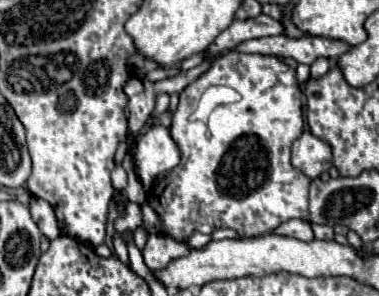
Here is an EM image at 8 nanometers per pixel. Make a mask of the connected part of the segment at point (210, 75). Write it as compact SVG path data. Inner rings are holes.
M229 51L225 55L221 55L219 59L215 59L211 63L211 67L199 77L195 79L191 85L187 85L181 93L179 93L179 107L177 111L173 113L173 121L171 121L171 137L173 141L179 145L179 151L181 151L181 163L167 175L167 185L163 187L161 195L157 197L157 203L159 207L155 207L161 223L163 223L163 233L167 233L169 237L173 237L175 241L179 243L185 243L195 231L199 233L207 233L211 235L215 229L223 229L223 227L229 227L229 229L235 229L239 235L245 235L245 237L257 237L257 235L265 235L269 231L273 231L277 225L293 219L293 217L299 217L299 219L307 219L309 217L309 211L307 211L307 193L309 193L309 183L311 179L305 177L301 171L293 169L291 165L291 145L295 139L299 139L299 135L303 133L303 93L299 89L299 83L295 79L295 69L281 63L277 57L265 57L265 55L249 55L249 53L241 53L241 51ZM217 83L225 83L229 87L233 87L235 91L241 93L241 101L233 103L233 105L221 105L217 107L211 115L209 115L209 121L207 125L203 125L201 121L189 121L187 117L193 113L201 93L211 87L211 85L217 85Z

